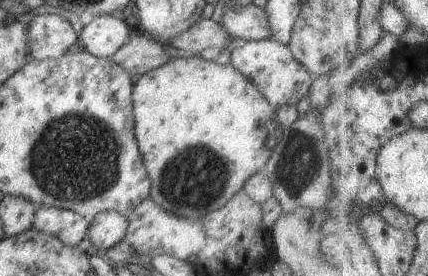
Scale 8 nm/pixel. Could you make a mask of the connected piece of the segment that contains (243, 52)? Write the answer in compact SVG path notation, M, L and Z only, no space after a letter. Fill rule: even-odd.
M273 38L246 41L244 46L233 48L230 51L229 64L254 84L273 109L282 105L295 105L302 96L306 96L312 82L312 76L294 60L288 45Z

